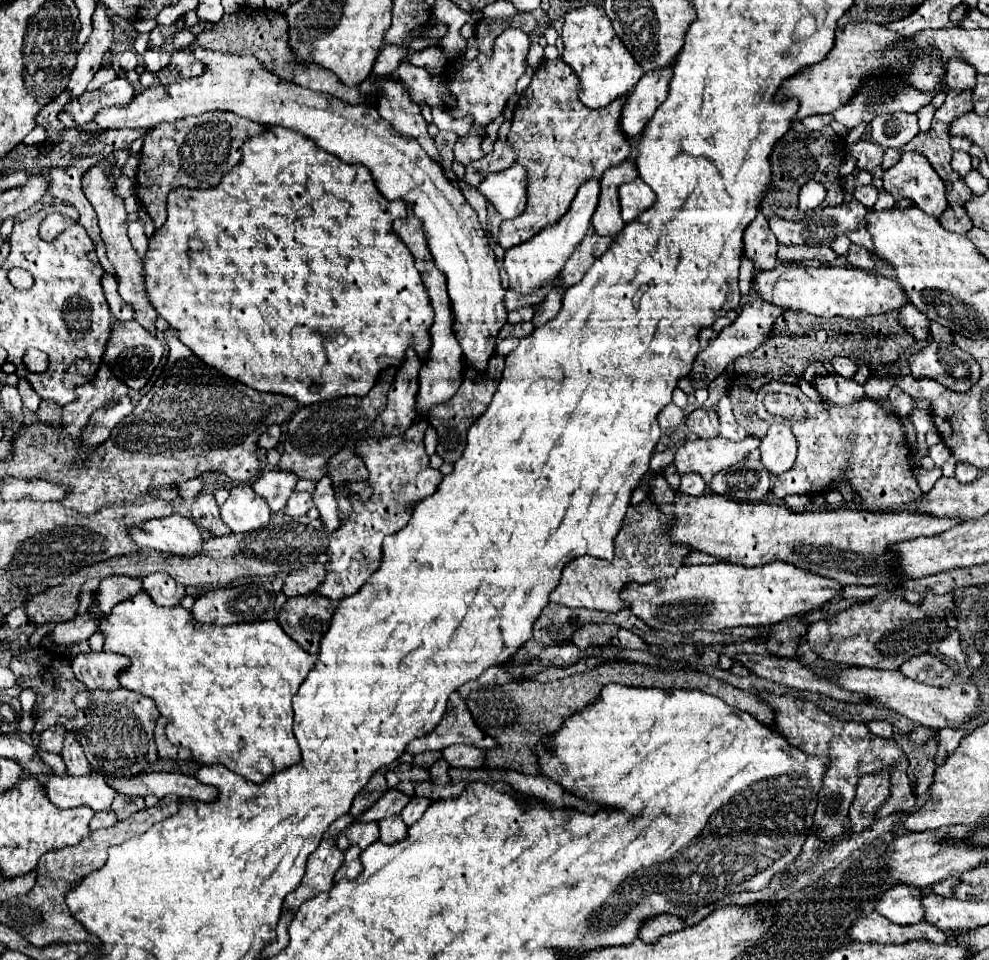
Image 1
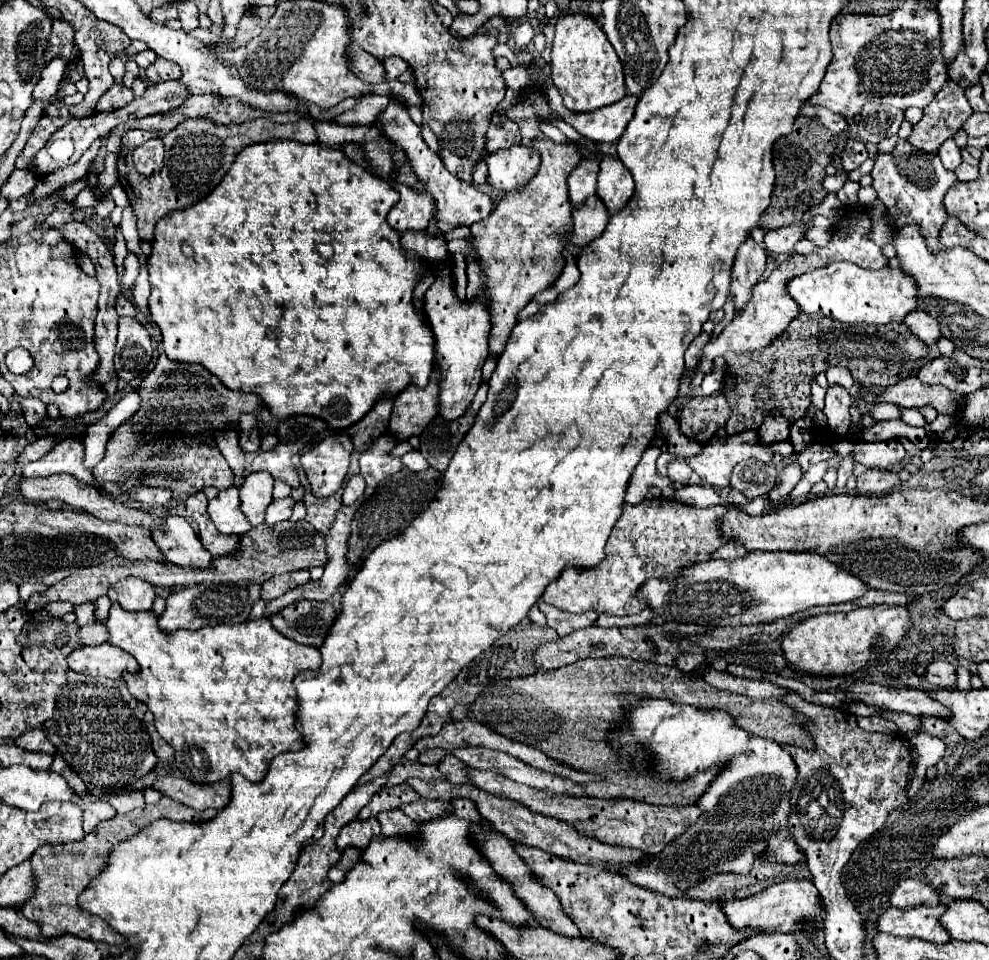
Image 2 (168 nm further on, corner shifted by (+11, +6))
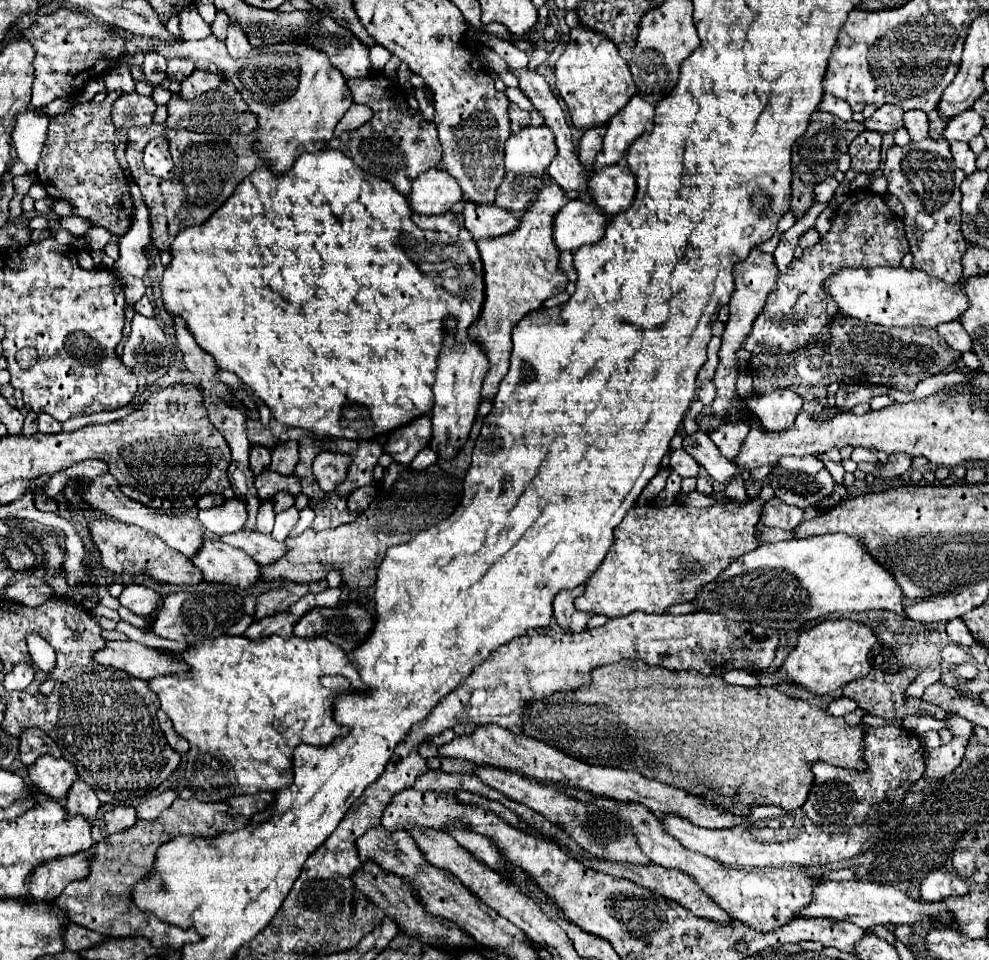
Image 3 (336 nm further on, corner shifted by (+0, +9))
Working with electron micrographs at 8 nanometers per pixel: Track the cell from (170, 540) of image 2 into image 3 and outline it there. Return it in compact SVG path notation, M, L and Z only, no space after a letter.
M203 539L199 553L195 553L191 561L203 569L203 577L213 583L249 587L259 581L259 565L241 549L225 545L219 539Z

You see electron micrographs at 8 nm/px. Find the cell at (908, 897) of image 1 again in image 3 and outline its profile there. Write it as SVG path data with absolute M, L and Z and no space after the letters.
M933 871L921 881L921 899L923 901L941 901L945 897L953 895L965 895L969 891L967 881L953 873L941 873Z

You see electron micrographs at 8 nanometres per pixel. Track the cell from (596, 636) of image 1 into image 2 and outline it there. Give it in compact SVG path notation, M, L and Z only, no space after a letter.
M538 602L540 612L546 616L546 622L550 628L554 628L558 632L558 636L570 634L572 630L580 630L586 626L592 626L598 618L596 612L586 612L586 614L568 614L568 612L560 612L556 606L550 606L546 602Z

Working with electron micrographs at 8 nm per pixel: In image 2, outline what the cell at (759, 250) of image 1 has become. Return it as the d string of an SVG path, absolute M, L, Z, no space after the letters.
M748 238L734 256L732 266L732 284L730 294L734 298L736 312L742 312L744 306L752 298L752 286L762 278L766 270L766 250L756 246L752 238Z

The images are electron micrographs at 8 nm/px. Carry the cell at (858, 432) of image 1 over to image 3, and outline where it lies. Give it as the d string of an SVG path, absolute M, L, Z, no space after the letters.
M771 499L769 503L763 505L763 523L771 527L781 527L781 529L793 529L799 521L803 521L803 509L795 505L787 505L779 499Z

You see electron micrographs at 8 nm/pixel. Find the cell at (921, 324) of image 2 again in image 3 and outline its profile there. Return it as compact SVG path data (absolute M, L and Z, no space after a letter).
M947 321L943 325L937 325L935 329L955 351L961 351L961 353L971 351L971 337L967 335L967 331L959 321Z

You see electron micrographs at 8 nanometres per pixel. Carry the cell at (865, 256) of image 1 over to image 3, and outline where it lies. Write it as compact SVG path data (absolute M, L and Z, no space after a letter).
M869 189L851 191L849 199L845 199L835 213L833 229L821 237L815 247L805 249L801 259L793 259L787 273L779 275L779 287L769 293L765 309L759 313L751 333L743 341L743 349L755 353L789 353L809 341L825 343L829 339L825 325L829 319L839 315L839 309L823 291L823 279L841 267L899 267L907 253L909 245L903 221L889 211L885 199Z

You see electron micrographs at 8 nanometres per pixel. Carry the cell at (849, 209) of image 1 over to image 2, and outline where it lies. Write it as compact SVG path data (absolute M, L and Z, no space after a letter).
M794 224L794 226L786 226L786 228L778 228L778 230L770 230L764 236L764 244L770 252L774 254L790 254L794 244L798 240L804 238L808 224Z

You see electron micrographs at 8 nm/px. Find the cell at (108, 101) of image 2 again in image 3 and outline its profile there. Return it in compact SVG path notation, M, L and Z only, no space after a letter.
M121 93L115 101L115 127L149 125L155 113L155 101L139 93Z

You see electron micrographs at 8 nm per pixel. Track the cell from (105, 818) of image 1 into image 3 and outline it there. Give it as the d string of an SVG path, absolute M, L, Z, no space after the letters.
M113 807L93 819L93 841L103 841L107 835L115 831L123 831L137 823L137 815L133 807Z

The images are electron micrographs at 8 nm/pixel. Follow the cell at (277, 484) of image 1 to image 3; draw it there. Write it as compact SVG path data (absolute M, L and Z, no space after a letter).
M273 499L261 501L259 511L257 511L257 531L261 531L261 533L271 533L271 529L273 529L273 519L275 519Z

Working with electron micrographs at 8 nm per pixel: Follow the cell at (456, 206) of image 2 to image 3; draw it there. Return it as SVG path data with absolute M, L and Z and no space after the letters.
M461 201L463 209L463 227L473 235L473 239L481 237L499 237L503 233L513 231L519 225L519 219L507 209L499 209L495 203L491 205L475 205L473 201Z

